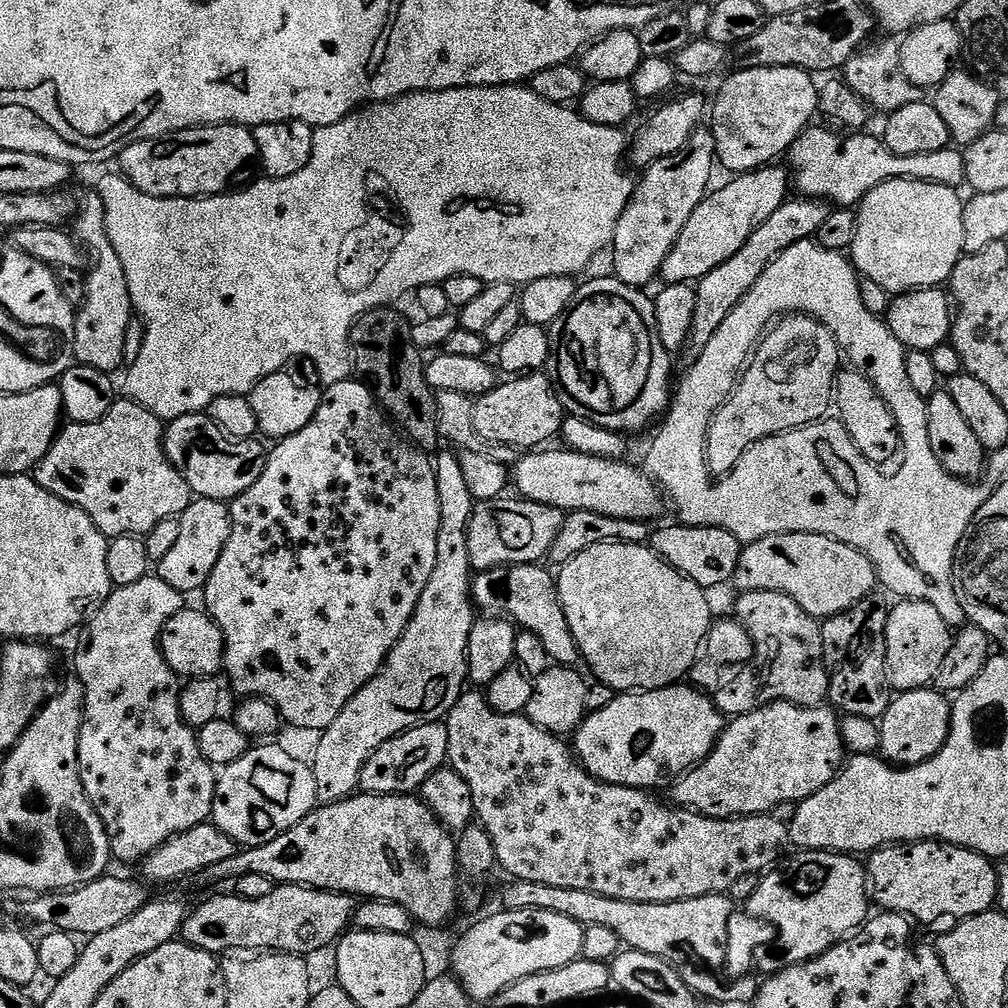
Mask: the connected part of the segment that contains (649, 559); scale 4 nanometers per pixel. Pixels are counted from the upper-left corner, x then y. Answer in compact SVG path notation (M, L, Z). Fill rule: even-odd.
M599 544L590 546L590 550L582 550L570 563L559 569L556 588L560 591L562 610L566 614L566 622L574 634L576 644L580 648L583 663L588 663L588 668L616 694L629 692L652 692L655 688L670 688L674 684L681 683L691 673L693 664L701 655L702 649L708 638L708 631L714 623L712 608L708 605L709 593L699 588L690 578L686 578L678 570L674 570L662 558L654 555L651 547L643 544Z

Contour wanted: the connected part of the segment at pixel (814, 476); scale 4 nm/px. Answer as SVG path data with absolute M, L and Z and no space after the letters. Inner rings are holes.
M815 239L800 241L785 250L758 278L758 282L754 283L753 289L742 298L742 302L738 302L738 306L734 306L734 310L730 310L726 322L722 322L722 326L718 326L718 330L714 330L714 338L710 338L710 342L706 342L704 349L695 357L696 361L689 366L688 373L681 380L679 377L672 393L670 407L664 413L662 423L659 425L659 428L661 427L660 433L653 438L652 445L649 446L648 453L644 456L642 468L652 477L652 481L660 487L660 491L670 501L671 507L672 504L676 507L676 512L680 515L677 516L679 523L689 524L695 528L724 528L730 534L734 534L734 538L738 538L741 545L753 544L762 538L770 538L774 534L790 534L791 532L822 534L826 538L834 538L838 542L842 542L851 548L857 548L862 554L866 554L866 558L870 558L870 562L874 566L877 581L881 585L885 584L896 595L896 598L930 602L930 606L934 606L934 610L938 610L938 614L942 614L942 618L948 623L948 627L956 630L966 620L952 581L956 551L970 526L970 522L974 522L974 514L978 514L978 510L982 510L982 506L988 501L989 493L987 491L980 492L976 482L959 480L956 476L952 476L944 469L942 462L938 462L938 458L934 458L934 450L930 450L928 401L925 396L915 392L914 385L910 383L910 377L908 377L906 371L908 352L904 344L898 342L898 338L894 338L894 334L889 330L887 323L881 317L870 314L870 310L866 310L866 306L862 306L860 281L861 277L851 259L845 253L826 250ZM783 312L805 312L806 315L790 316L776 325L771 322L775 316L780 316ZM835 339L844 347L844 352L848 355L848 364L864 375L870 383L876 385L878 395L882 397L886 406L891 410L893 418L898 421L902 458L904 456L904 465L901 466L900 472L905 476L905 480L900 480L897 484L894 477L883 476L880 473L883 471L859 452L858 446L851 440L850 434L839 419L833 418L833 420L826 421L825 424L820 424L820 418L829 408L831 411L835 381L841 367L841 365L839 366L840 350ZM751 352L752 360L736 390L728 400L728 395L731 394L732 387L736 384L736 375L739 374L740 367L747 362L748 355Z

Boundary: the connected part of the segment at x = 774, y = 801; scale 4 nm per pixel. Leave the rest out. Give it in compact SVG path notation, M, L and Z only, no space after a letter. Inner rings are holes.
M768 704L749 716L737 716L721 732L720 740L708 757L673 783L676 785L672 788L671 803L715 820L768 814L782 806L782 802L799 805L801 800L825 788L845 763L846 749L840 724L841 717L828 706L800 708L797 704Z

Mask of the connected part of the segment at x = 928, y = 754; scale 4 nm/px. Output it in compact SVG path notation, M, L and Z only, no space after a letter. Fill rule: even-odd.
M929 686L913 692L899 693L895 698L889 699L886 714L878 721L880 729L879 755L889 764L901 768L912 768L915 764L926 762L930 758L934 758L934 754L938 754L938 750L942 750L948 737L951 721L952 706L949 697L945 693L937 692L935 687Z

